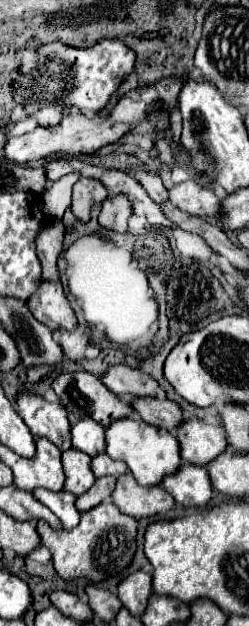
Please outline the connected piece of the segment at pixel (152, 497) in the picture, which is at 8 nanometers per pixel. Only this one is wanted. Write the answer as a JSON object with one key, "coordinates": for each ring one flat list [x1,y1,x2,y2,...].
{"coordinates":[[122,474,116,478,116,488,110,494,112,502,122,510,122,514,142,518,142,516,166,516,174,508,174,498,158,486,138,486,132,474]]}

